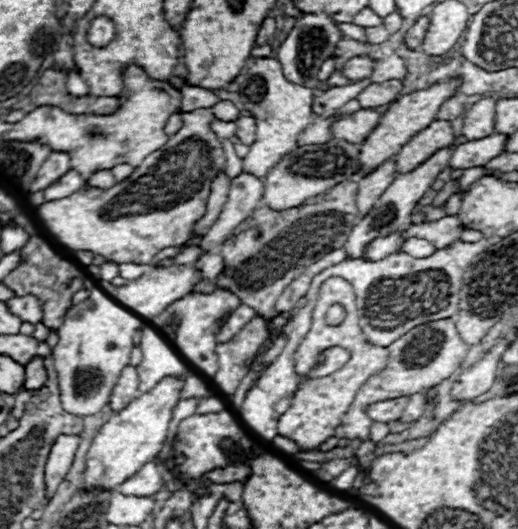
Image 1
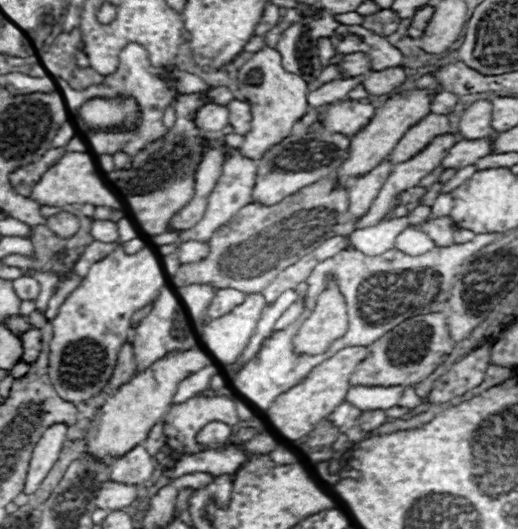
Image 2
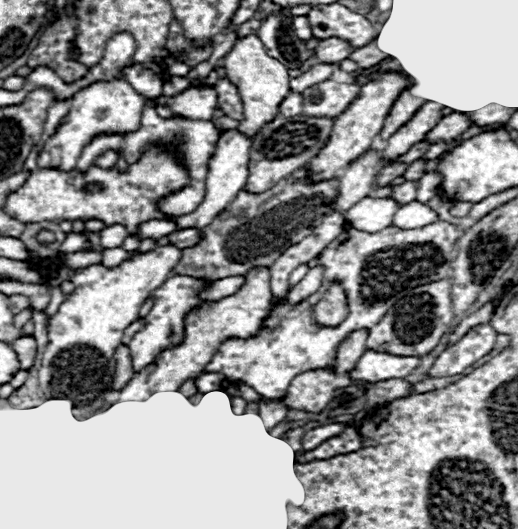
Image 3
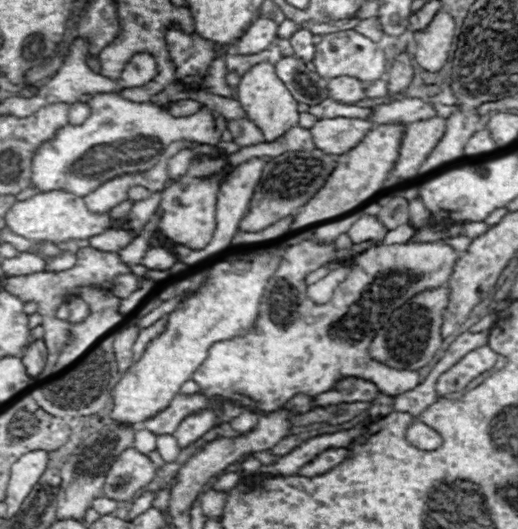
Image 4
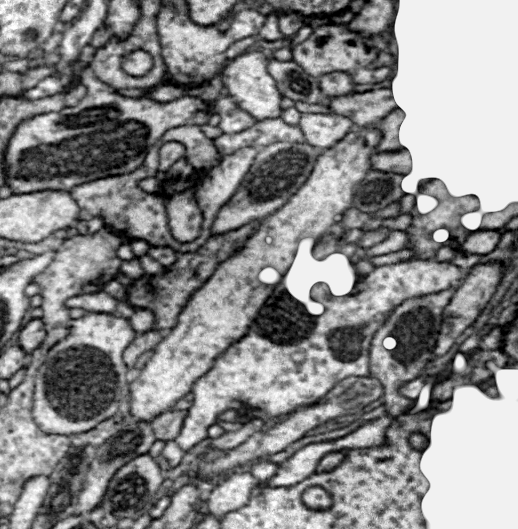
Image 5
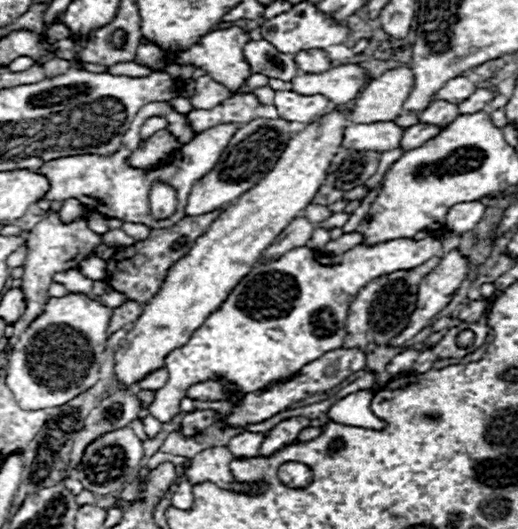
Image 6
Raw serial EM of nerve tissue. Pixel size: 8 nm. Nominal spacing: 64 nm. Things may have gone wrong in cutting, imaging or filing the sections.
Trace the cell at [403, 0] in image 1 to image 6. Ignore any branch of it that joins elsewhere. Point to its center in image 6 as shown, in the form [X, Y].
[346, 0]

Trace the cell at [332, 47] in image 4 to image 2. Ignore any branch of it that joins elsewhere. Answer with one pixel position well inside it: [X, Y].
[348, 39]

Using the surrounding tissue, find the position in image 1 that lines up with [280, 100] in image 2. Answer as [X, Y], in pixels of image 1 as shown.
[279, 110]

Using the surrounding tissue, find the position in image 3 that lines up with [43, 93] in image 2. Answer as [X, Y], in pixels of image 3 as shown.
[18, 109]

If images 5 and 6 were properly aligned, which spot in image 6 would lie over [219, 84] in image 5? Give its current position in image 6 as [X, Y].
[198, 60]

